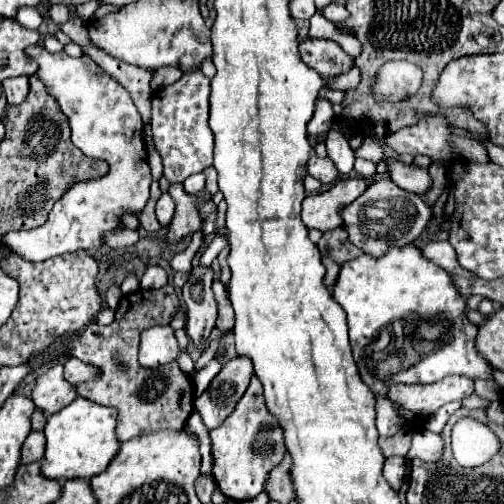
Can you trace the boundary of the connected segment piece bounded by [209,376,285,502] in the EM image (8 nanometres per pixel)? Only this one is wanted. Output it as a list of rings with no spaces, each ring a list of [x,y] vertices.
[[[257,376],[251,378],[251,384],[245,396],[239,400],[233,416],[225,420],[221,428],[209,432],[211,436],[211,454],[213,454],[213,476],[217,488],[231,500],[243,502],[255,498],[265,488],[269,472],[283,460],[285,448],[281,448],[281,428],[273,424],[273,416],[265,408],[261,396],[261,382]]]

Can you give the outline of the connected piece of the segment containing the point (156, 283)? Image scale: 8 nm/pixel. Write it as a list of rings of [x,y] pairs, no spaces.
[[[147,266],[141,278],[141,288],[163,288],[167,282],[169,276],[161,266]]]

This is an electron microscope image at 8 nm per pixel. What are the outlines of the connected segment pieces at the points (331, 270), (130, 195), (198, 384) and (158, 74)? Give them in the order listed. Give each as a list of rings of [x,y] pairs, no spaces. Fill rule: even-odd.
[[[323,258],[323,266],[325,266],[325,286],[331,290],[333,288],[333,284],[335,284],[335,280],[337,280],[337,274],[339,274],[339,266],[337,264],[333,264],[329,258]]]
[[[41,44],[25,48],[25,54],[37,62],[35,76],[45,84],[47,92],[59,102],[59,108],[69,118],[73,144],[89,158],[105,160],[109,172],[101,178],[75,182],[53,206],[47,222],[35,230],[9,232],[1,238],[1,246],[27,262],[43,262],[47,258],[75,252],[97,250],[103,246],[103,234],[121,226],[119,218],[125,212],[139,212],[149,200],[151,172],[147,164],[143,120],[129,92],[97,70],[89,56],[71,58],[65,52],[51,54]]]
[[[213,358],[205,368],[201,368],[197,374],[195,374],[195,380],[193,380],[193,386],[195,386],[195,398],[209,386],[209,382],[213,380],[213,376],[221,370],[221,364],[217,358]]]
[[[157,68],[157,70],[153,70],[153,76],[151,76],[151,88],[153,88],[153,92],[157,92],[157,90],[161,90],[161,88],[173,84],[173,82],[177,82],[181,78],[181,74],[183,72],[179,68]]]

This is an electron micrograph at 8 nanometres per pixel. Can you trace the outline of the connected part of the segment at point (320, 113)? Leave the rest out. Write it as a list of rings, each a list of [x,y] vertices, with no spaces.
[[[319,98],[315,114],[313,114],[313,120],[309,122],[309,134],[329,132],[331,124],[333,124],[333,106],[331,106],[329,100]]]

